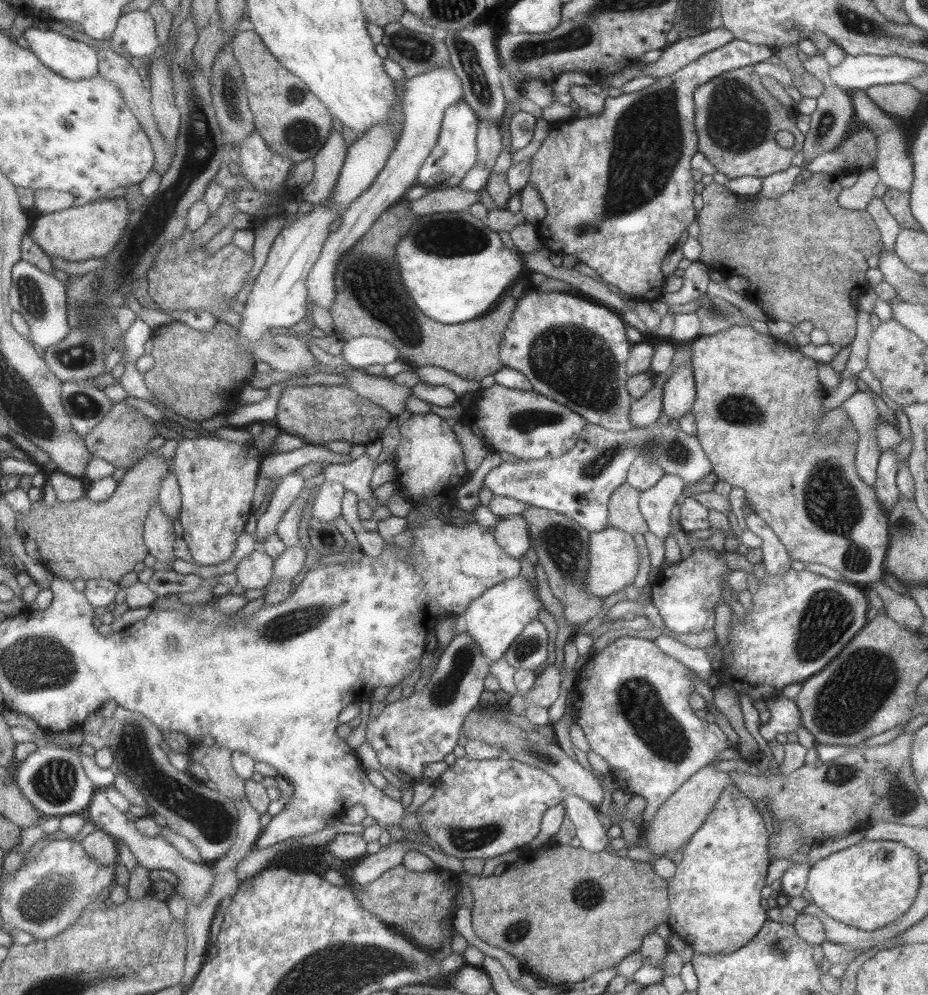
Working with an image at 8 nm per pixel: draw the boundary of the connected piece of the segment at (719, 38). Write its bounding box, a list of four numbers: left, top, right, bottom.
[644,26,734,79]

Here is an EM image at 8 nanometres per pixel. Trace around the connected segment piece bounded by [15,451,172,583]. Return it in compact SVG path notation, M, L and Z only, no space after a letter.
M152 451L143 456L130 470L127 470L118 483L114 495L102 503L92 503L86 497L72 503L56 500L54 506L46 507L44 500L32 503L29 515L16 514L16 534L22 542L35 541L44 566L54 575L63 576L74 581L75 578L106 579L119 583L128 572L132 572L136 564L144 562L149 555L144 543L145 523L150 513L152 503L159 499L162 481L172 469L172 460L166 460L158 451Z

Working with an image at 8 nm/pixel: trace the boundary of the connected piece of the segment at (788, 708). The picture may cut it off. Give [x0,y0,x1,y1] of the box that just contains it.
[759,692,802,742]

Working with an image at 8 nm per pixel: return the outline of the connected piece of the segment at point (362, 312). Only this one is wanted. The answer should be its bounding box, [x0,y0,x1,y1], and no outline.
[329,203,516,381]

